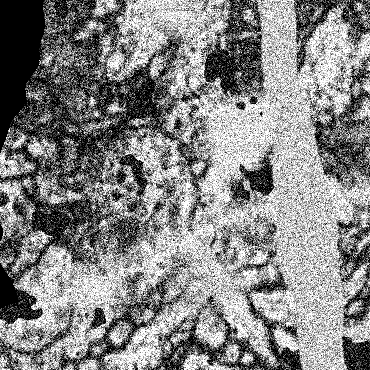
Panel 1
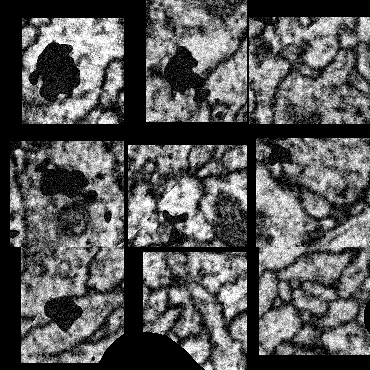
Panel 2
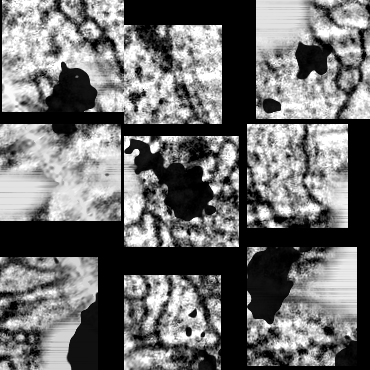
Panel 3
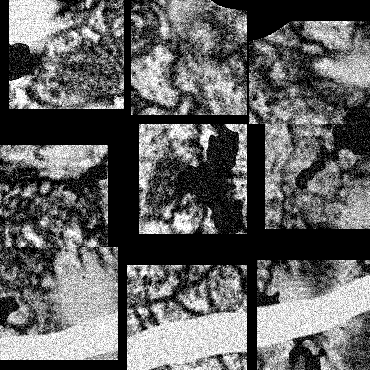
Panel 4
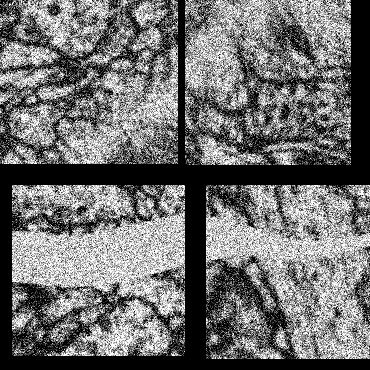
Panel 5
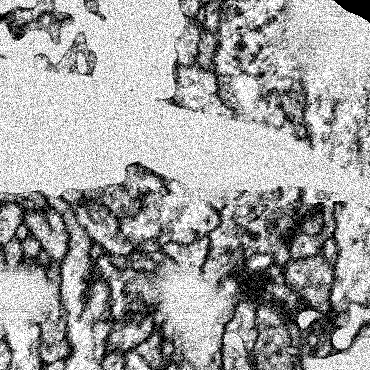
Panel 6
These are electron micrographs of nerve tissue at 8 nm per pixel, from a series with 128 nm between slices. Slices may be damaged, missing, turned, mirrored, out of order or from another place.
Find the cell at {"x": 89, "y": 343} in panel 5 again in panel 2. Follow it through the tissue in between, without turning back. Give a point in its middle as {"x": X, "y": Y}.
{"x": 176, "y": 197}

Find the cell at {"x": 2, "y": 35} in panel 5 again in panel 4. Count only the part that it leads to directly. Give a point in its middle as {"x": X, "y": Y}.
{"x": 164, "y": 161}

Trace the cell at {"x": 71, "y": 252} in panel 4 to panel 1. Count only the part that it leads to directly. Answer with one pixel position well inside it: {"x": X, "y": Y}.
{"x": 279, "y": 304}

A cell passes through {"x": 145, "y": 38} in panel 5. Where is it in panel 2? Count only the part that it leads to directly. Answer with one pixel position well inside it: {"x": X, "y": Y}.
{"x": 148, "y": 267}

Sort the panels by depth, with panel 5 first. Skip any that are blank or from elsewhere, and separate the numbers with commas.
5, 3, 6, 2, 1, 4

